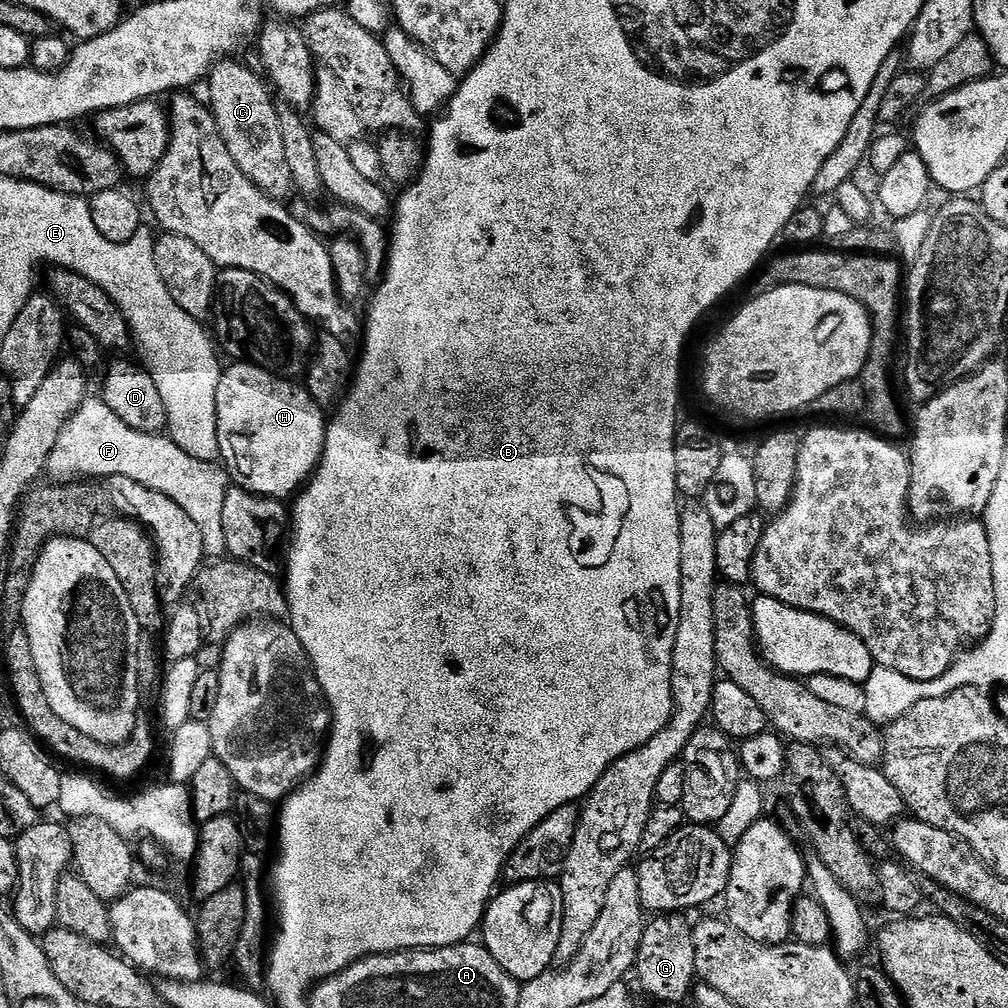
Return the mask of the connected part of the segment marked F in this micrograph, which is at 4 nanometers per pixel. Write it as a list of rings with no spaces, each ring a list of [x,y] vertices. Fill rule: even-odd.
[[[88,398],[79,410],[65,423],[64,429],[58,435],[57,445],[53,452],[49,454],[47,465],[47,475],[57,476],[60,482],[76,482],[81,478],[111,478],[113,476],[125,476],[134,478],[142,486],[150,490],[160,492],[166,498],[178,502],[190,518],[202,530],[204,539],[204,550],[209,557],[220,558],[228,551],[226,546],[226,530],[222,530],[222,502],[226,498],[230,481],[228,476],[219,468],[219,463],[199,460],[186,450],[182,450],[167,435],[141,432],[136,428],[131,428],[110,408],[102,398]]]

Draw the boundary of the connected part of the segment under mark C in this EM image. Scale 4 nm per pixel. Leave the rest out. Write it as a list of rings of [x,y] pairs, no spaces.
[[[224,58],[217,61],[209,71],[210,98],[208,102],[219,132],[223,134],[232,157],[238,162],[238,166],[251,180],[273,199],[285,199],[288,190],[291,191],[291,179],[280,129],[278,106],[273,102],[265,84],[261,78],[250,69],[232,61],[232,58]]]

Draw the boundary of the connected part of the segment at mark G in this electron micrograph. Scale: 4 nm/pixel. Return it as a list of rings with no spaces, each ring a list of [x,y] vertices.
[[[683,911],[665,912],[651,917],[644,925],[642,942],[638,946],[634,976],[640,979],[640,984],[656,1000],[684,1000],[689,999],[694,985],[697,983],[696,951],[694,950],[693,921],[684,917]]]

